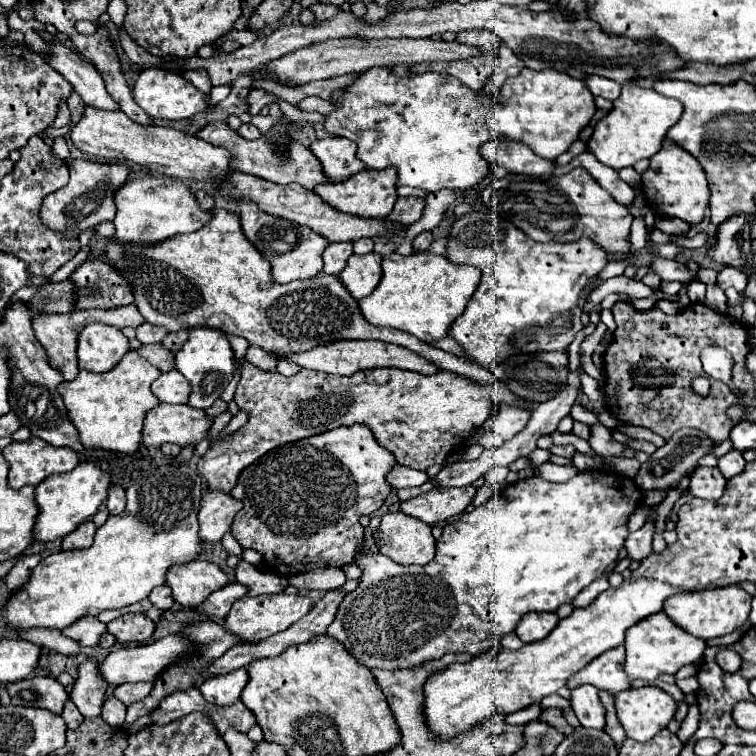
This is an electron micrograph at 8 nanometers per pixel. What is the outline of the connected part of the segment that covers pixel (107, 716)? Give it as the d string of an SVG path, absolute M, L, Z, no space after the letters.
M111 696L111 698L107 698L105 704L103 704L101 718L103 718L107 724L119 728L119 726L125 724L125 712L127 712L127 706L125 706L121 700L117 700L115 696Z

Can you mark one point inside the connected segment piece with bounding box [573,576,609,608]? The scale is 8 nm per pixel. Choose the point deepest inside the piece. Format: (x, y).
(585, 597)

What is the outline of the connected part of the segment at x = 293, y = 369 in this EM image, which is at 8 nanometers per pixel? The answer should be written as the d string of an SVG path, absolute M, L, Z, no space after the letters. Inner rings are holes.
M279 358L277 363L277 371L284 376L292 376L297 374L301 370L301 367L293 362L289 362L286 358Z

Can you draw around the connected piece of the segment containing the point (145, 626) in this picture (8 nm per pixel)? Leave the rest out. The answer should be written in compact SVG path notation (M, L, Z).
M129 612L109 622L107 630L117 638L117 642L145 642L151 638L155 624L143 612Z

